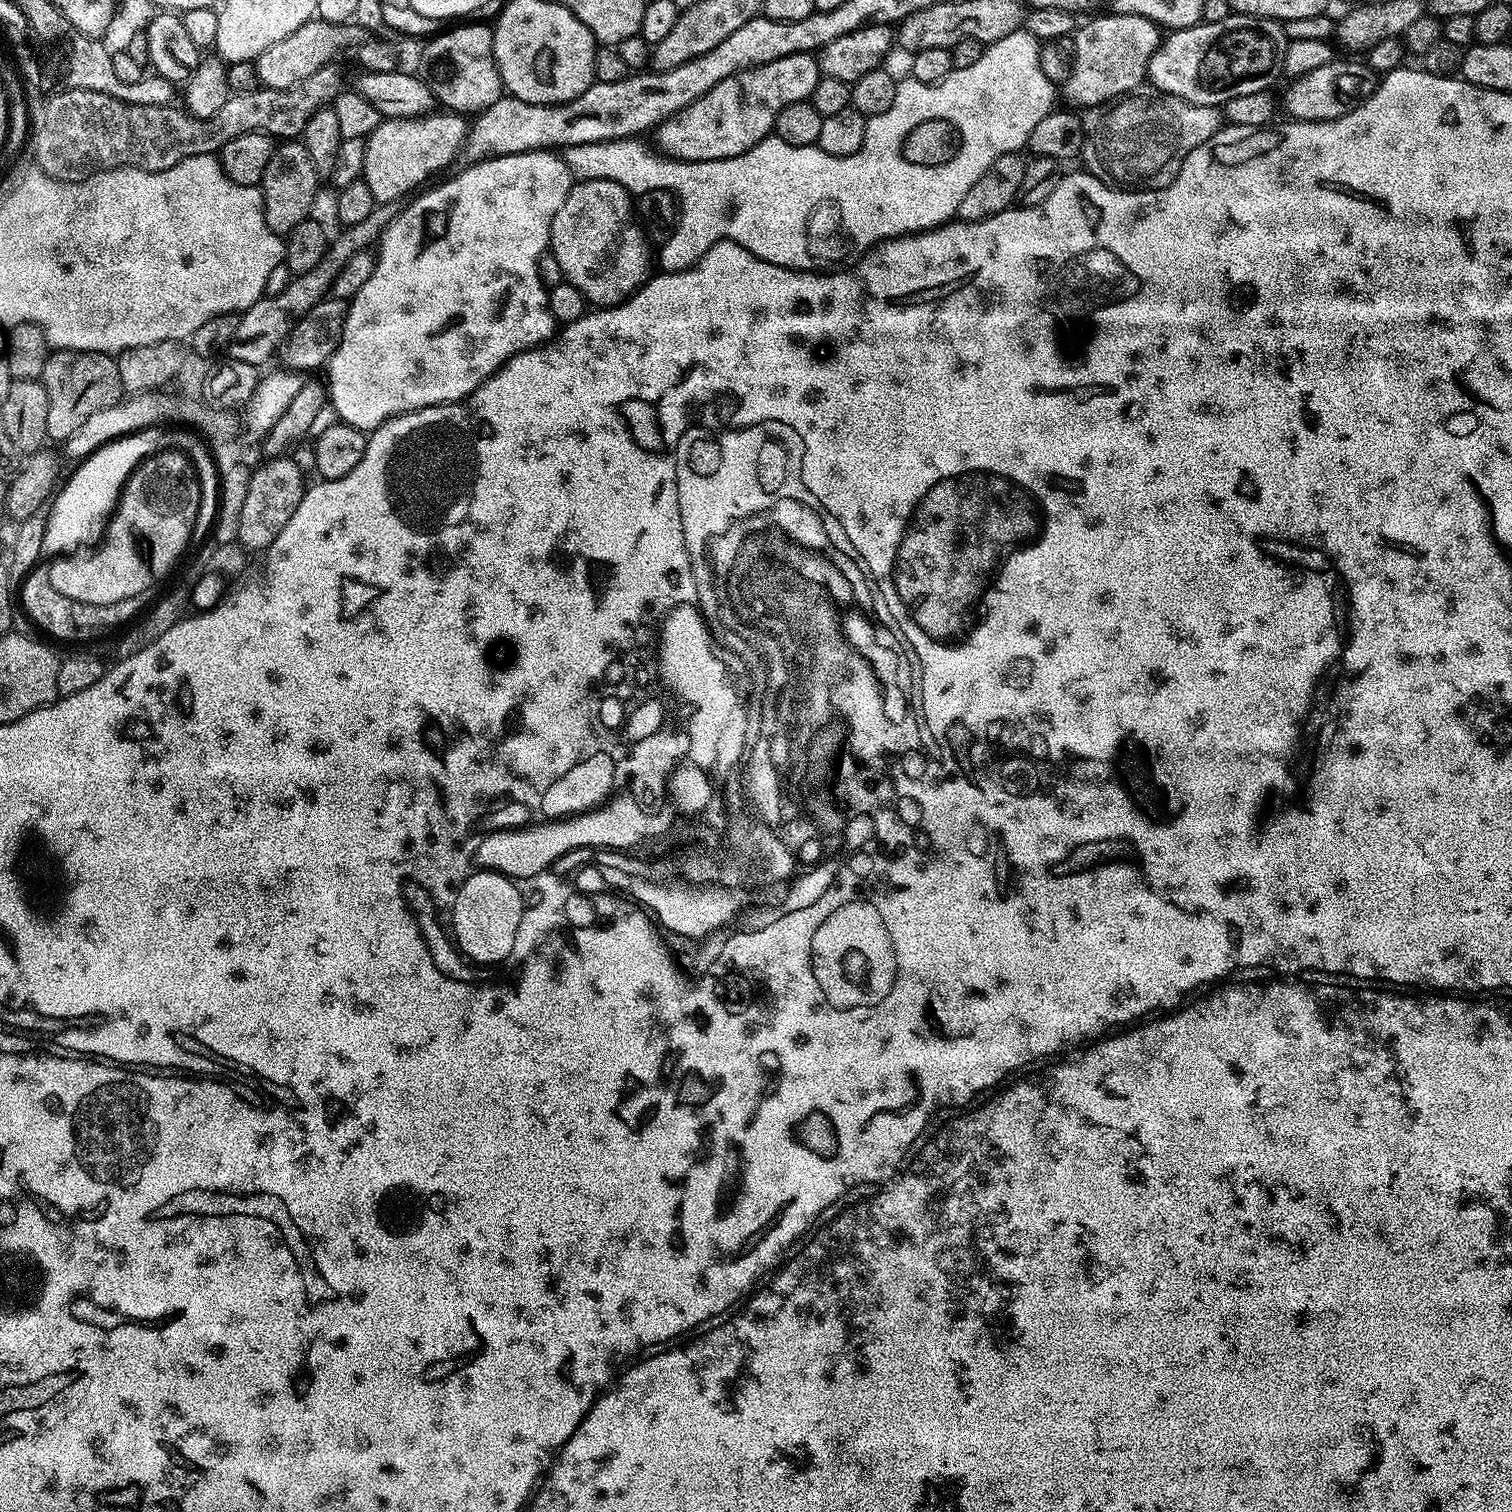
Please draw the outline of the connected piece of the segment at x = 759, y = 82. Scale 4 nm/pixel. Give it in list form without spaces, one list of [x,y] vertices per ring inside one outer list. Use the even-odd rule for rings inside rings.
[[[807,52],[790,54],[786,58],[778,58],[778,62],[766,62],[761,68],[748,68],[745,72],[734,74],[714,90],[706,90],[702,98],[698,98],[690,106],[674,113],[669,120],[655,129],[654,137],[660,143],[659,151],[665,157],[674,160],[725,160],[734,158],[746,150],[762,142],[767,136],[773,135],[776,119],[786,106],[799,100],[808,100],[812,95],[814,86],[820,81],[820,67],[816,64],[816,56]]]

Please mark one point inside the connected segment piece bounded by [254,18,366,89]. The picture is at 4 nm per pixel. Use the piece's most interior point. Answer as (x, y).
(314, 45)

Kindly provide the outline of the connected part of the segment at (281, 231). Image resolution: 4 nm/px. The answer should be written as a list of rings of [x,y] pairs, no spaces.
[[[284,142],[273,151],[264,171],[262,191],[266,226],[270,226],[275,236],[287,237],[288,233],[294,230],[294,226],[313,215],[312,203],[316,200],[316,183],[316,167],[314,162],[310,162],[310,154],[302,142]]]

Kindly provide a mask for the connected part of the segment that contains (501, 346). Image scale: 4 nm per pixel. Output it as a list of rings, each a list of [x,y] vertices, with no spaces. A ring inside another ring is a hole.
[[[552,150],[523,152],[509,156],[491,156],[489,160],[477,160],[464,167],[468,168],[462,169],[457,176],[450,177],[437,188],[429,187],[425,196],[417,195],[409,208],[402,208],[397,213],[378,241],[380,252],[378,251],[374,274],[366,278],[362,290],[358,290],[358,294],[348,304],[348,317],[342,338],[326,365],[326,387],[337,417],[365,434],[371,434],[385,420],[400,416],[403,412],[417,412],[420,408],[429,408],[435,404],[465,400],[482,381],[502,368],[504,361],[517,356],[519,352],[525,352],[527,348],[534,348],[551,340],[558,331],[558,321],[548,309],[548,289],[540,280],[539,257],[549,251],[554,214],[562,210],[562,202],[566,202],[566,194],[570,194],[574,183],[572,171],[566,166],[563,155]]]

